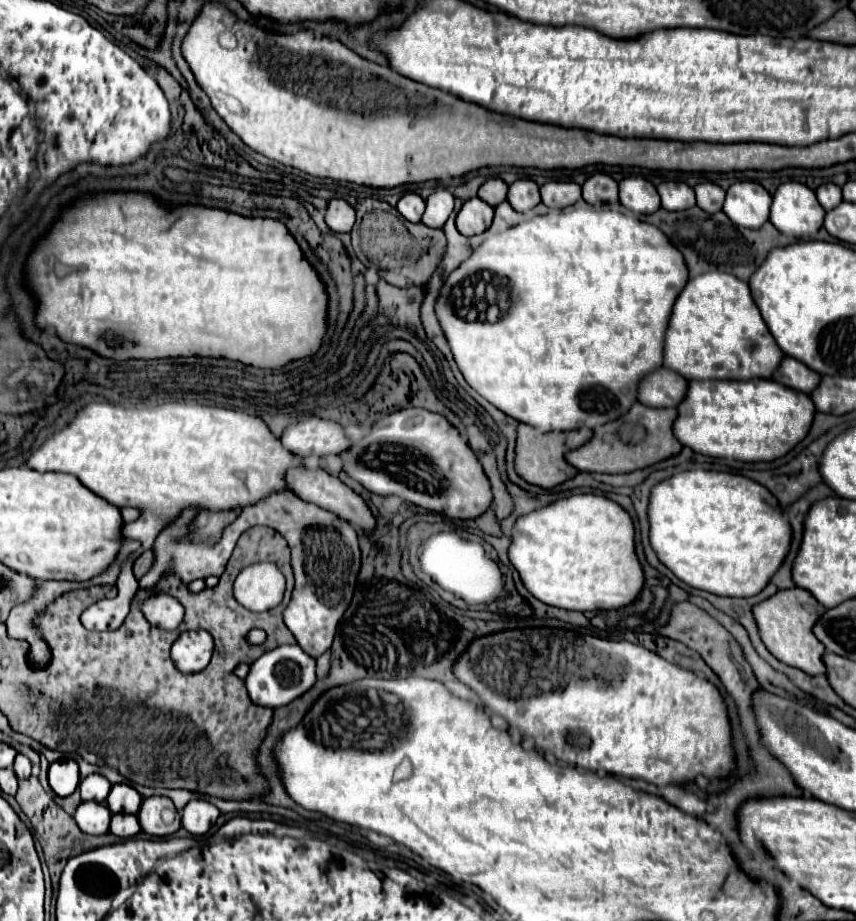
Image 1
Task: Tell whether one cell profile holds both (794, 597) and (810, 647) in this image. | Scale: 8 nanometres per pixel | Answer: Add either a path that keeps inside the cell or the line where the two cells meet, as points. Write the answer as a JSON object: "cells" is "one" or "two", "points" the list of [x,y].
{"cells":"one","points":[[794,628]]}

